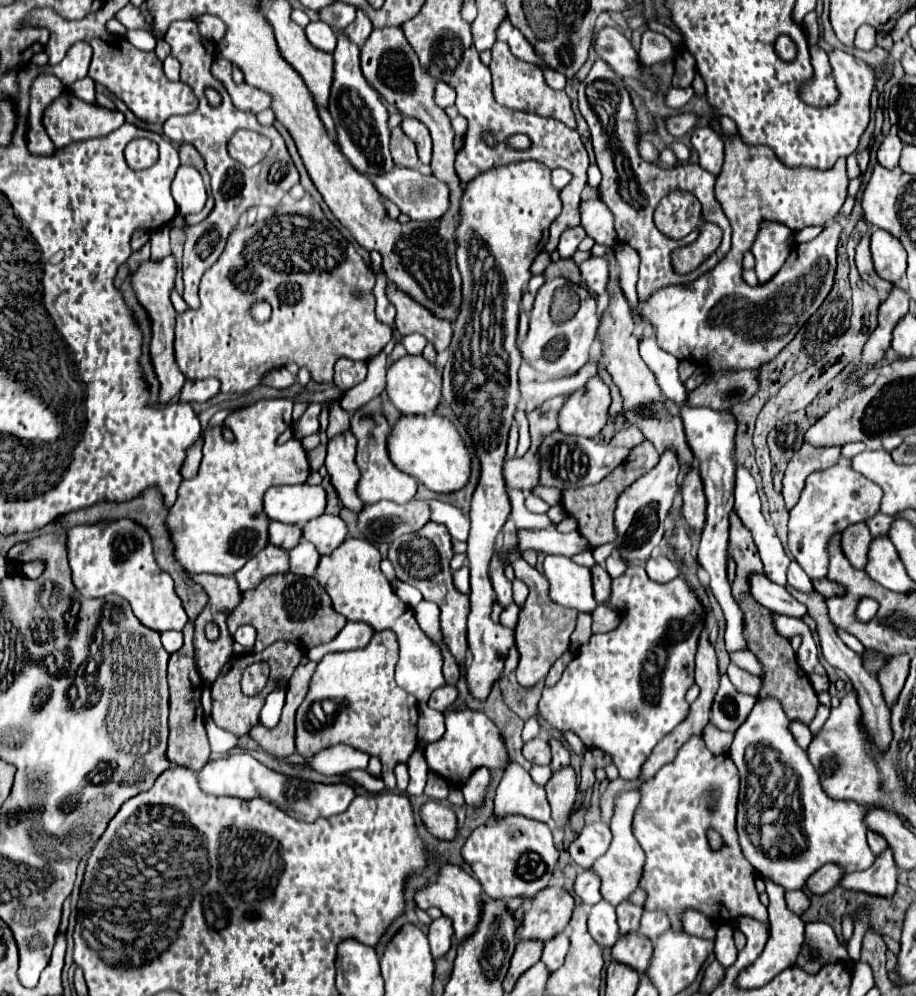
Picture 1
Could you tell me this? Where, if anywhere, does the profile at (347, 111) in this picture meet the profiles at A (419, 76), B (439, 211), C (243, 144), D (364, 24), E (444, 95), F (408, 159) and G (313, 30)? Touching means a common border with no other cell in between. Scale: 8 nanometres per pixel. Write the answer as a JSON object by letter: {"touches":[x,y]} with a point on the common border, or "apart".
{"A":{"touches":[369,82]},"B":{"touches":[384,172]},"C":"apart","D":{"touches":[351,39]},"E":"apart","F":{"touches":[392,157]},"G":{"touches":[336,40]}}

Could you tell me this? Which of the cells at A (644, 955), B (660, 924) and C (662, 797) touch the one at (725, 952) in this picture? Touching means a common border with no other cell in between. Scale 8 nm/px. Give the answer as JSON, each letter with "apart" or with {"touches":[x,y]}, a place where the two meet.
{"A":"apart","B":"apart","C":{"touches":[726,922]}}

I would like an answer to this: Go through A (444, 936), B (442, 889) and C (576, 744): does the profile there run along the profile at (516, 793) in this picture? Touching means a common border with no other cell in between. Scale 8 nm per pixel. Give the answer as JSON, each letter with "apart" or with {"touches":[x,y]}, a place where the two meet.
{"A":"apart","B":"apart","C":"apart"}

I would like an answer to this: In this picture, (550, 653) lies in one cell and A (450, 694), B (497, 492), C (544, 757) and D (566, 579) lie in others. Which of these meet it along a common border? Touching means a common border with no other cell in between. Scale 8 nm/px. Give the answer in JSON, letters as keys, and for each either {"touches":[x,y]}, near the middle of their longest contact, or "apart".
{"A":"apart","B":{"touches":[514,636]},"C":"apart","D":{"touches":[551,597]}}

